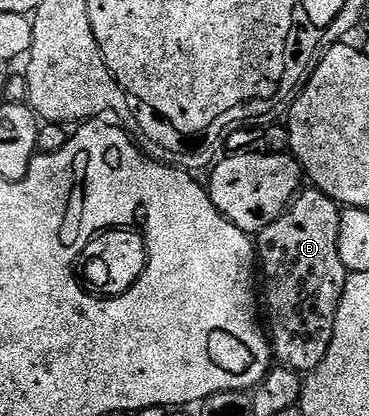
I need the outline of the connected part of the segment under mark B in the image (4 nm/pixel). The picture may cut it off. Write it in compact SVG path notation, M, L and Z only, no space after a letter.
M303 189L287 204L286 211L257 236L257 267L261 272L261 283L263 279L261 303L263 299L263 307L267 310L265 331L269 336L271 353L278 366L296 373L315 371L317 365L325 361L325 353L329 353L337 309L349 274L337 253L340 214L340 204L333 202L325 193Z

